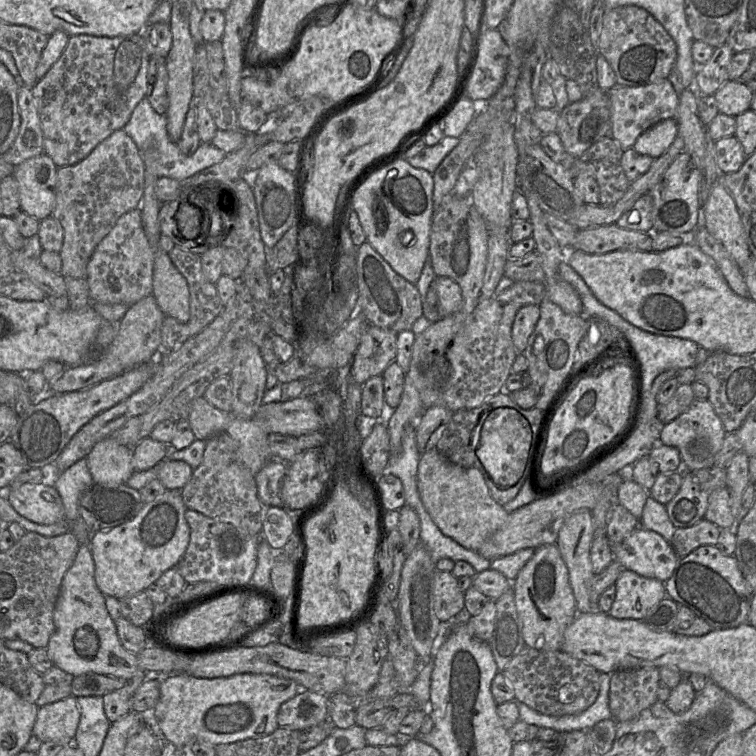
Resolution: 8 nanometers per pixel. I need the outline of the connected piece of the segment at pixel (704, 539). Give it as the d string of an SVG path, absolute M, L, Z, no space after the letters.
M704 518L691 527L676 528L671 545L682 558L702 545L716 545L719 535L720 528Z

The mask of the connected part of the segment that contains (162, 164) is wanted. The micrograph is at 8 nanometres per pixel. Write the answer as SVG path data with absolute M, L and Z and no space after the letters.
M147 98L141 100L131 115L130 120L122 129L136 144L145 165L145 171L158 178L167 177L183 181L199 171L218 164L224 160L226 153L211 143L201 143L191 156L184 155L178 144L170 140L167 132L166 115L158 114Z

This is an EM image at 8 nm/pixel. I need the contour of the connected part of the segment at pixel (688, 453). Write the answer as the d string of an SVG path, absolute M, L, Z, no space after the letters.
M694 399L688 409L665 424L660 434L660 443L679 450L682 467L686 471L711 468L726 436L722 422L708 399Z

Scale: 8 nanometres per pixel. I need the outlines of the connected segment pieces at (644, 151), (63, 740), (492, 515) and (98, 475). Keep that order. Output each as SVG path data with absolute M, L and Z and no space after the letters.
M668 118L653 125L638 136L632 148L639 154L657 159L668 150L677 135L676 119Z
M69 696L38 708L32 735L42 743L73 744L79 721L76 697Z
M435 448L420 456L417 488L426 511L441 532L469 550L478 551L506 523L509 516L503 506L492 498L477 468L456 465Z
M111 436L97 442L86 456L93 483L126 484L135 472L132 456L133 447L124 446Z

